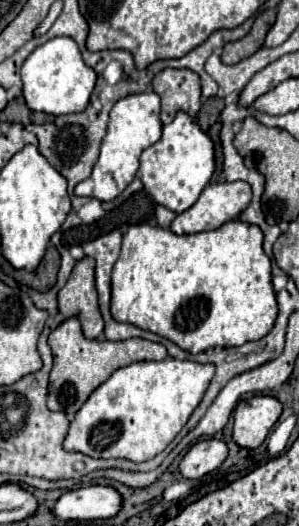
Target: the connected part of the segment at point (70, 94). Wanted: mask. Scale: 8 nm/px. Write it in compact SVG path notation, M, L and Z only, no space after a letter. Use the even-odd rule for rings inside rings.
M52 38L46 44L38 46L24 62L20 74L26 106L34 112L46 112L52 116L86 110L96 84L96 72L84 64L80 50L76 48L76 42L72 38Z

